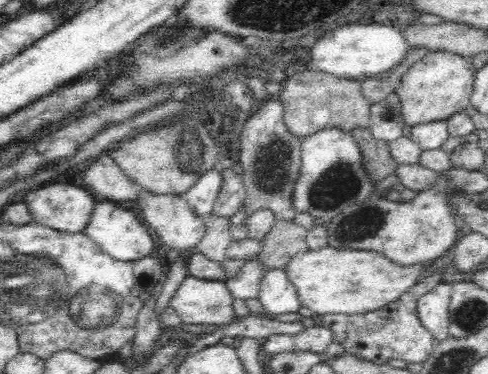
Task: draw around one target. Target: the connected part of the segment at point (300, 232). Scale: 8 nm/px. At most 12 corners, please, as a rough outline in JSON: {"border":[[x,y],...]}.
{"border":[[275,220],[261,239],[259,260],[281,270],[308,251],[307,231]]}

